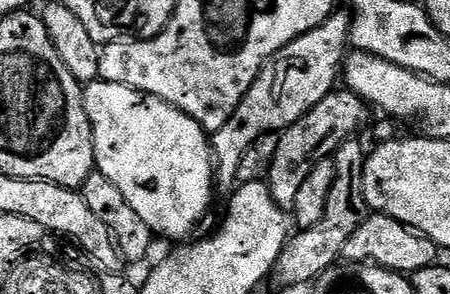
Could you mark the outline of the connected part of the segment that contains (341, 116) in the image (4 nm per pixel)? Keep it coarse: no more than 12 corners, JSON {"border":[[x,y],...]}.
{"border":[[338,87],[282,130],[268,178],[293,210],[311,165],[365,123],[366,102]]}

